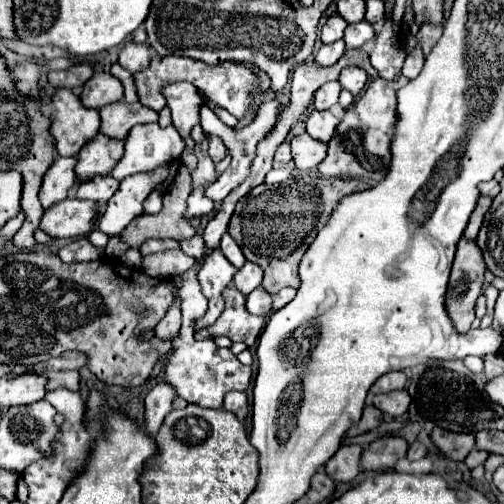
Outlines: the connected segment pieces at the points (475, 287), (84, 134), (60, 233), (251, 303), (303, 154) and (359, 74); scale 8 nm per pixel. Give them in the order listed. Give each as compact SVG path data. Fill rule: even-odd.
M462 237L458 241L458 251L446 293L448 315L460 333L466 333L474 321L474 305L482 293L484 271L486 263L482 261L482 251L478 249L476 241Z
M56 89L52 95L50 135L64 157L76 157L82 145L100 129L96 109L86 109L70 89ZM94 111L94 113L92 113Z
M64 199L44 211L40 229L56 239L76 239L92 231L98 215L94 201Z
M262 287L254 289L254 291L248 295L246 309L248 309L252 315L270 315L270 311L272 311L272 295L270 295L268 291L264 291Z
M308 133L292 139L292 157L298 169L314 169L326 157L326 143L310 137Z
M346 67L342 73L340 73L340 85L346 89L346 91L350 91L354 97L356 95L360 95L360 91L364 89L364 85L366 85L366 81L368 81L368 75L366 75L366 71L364 69L360 69L360 67Z

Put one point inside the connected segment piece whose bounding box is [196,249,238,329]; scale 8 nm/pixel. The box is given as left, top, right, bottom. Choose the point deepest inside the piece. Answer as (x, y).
(217, 272)

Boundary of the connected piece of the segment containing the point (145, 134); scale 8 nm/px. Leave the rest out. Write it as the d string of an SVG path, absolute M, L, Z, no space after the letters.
M158 123L136 125L126 137L124 157L110 173L114 179L122 181L134 173L152 171L170 159L178 159L184 151L184 141L174 125L160 127Z

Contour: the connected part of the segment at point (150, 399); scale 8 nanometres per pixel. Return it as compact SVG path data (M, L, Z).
M164 381L158 383L148 395L146 395L146 431L150 435L156 435L158 427L162 425L164 417L172 411L172 401L174 397L178 397L178 393L174 393L172 385L166 385Z

